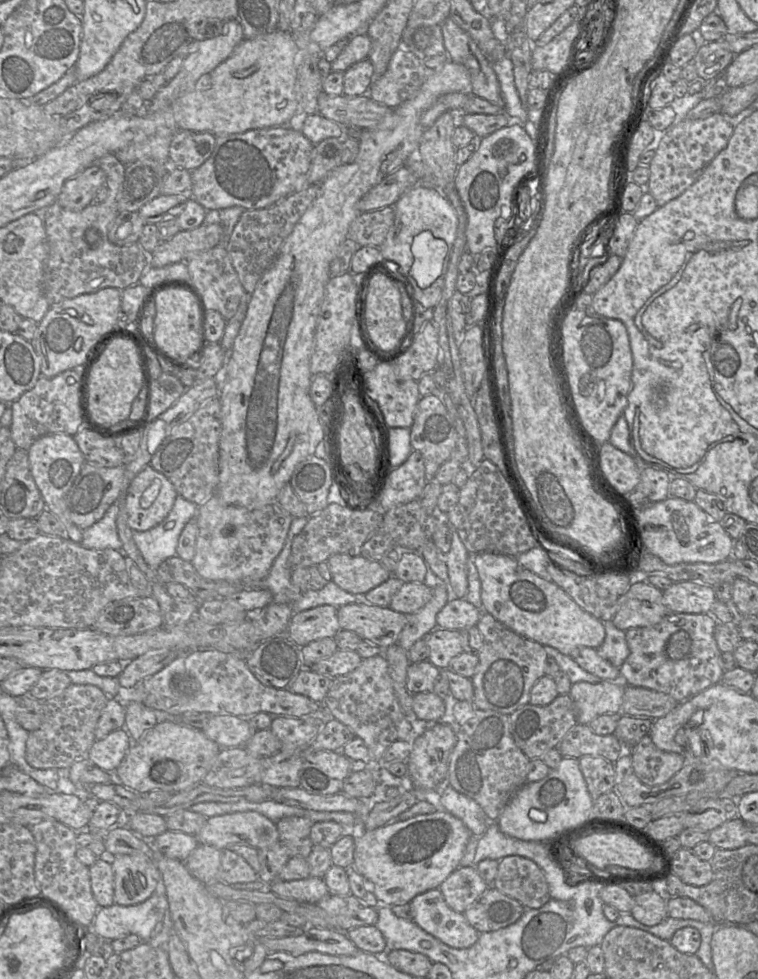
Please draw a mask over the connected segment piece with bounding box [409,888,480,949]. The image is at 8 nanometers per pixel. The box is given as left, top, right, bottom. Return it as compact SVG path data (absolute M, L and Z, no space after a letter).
M440 889L418 894L409 904L413 921L446 945L463 949L477 942L480 932L469 924L463 913L448 906Z

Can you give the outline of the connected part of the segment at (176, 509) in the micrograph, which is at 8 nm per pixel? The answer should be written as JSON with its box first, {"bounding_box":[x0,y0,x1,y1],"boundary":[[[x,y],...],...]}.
{"bounding_box":[133,495,198,570],"boundary":[[[177,495],[165,519],[148,531],[133,531],[133,539],[145,562],[157,570],[160,564],[176,555],[180,534],[190,519],[196,517],[198,505]]]}

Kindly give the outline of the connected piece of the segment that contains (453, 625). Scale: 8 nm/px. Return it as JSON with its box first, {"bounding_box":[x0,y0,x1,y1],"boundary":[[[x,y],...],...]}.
{"bounding_box":[437,597,482,630],"boundary":[[[451,597],[437,614],[437,627],[463,630],[476,626],[481,615],[482,611],[465,598]]]}

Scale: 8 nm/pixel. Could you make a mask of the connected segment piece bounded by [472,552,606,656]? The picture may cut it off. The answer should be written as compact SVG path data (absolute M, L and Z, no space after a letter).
M481 552L472 556L480 576L484 612L490 613L517 634L543 646L551 646L568 656L579 646L597 649L602 645L606 636L603 622L583 610L561 587L549 578L540 577L526 569L517 561L516 556L493 552Z

